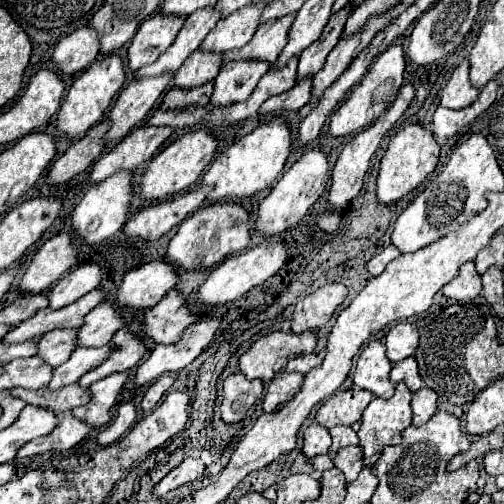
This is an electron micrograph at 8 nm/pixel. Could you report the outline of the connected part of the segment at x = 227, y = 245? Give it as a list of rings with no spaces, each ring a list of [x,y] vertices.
[[[215,203],[215,207],[201,207],[179,225],[167,247],[167,261],[183,271],[215,267],[229,255],[243,251],[249,245],[249,239],[249,213],[245,207],[235,203]]]

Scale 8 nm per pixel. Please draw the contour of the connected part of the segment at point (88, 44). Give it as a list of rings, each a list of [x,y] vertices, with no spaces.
[[[83,27],[57,43],[51,61],[59,73],[73,77],[83,69],[87,69],[97,59],[97,53],[99,43],[95,39],[95,31]]]

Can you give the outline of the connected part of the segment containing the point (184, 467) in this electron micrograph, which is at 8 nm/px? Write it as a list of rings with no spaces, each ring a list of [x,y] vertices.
[[[185,459],[181,465],[177,465],[175,469],[171,469],[155,487],[153,487],[153,493],[157,497],[169,493],[171,489],[177,489],[185,483],[191,483],[195,479],[201,479],[205,477],[205,465],[201,459]]]

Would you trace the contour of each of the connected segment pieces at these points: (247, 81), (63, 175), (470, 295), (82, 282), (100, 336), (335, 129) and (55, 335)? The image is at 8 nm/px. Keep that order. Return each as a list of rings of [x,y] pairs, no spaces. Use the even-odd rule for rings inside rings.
[[[263,61],[231,63],[231,67],[223,67],[215,79],[209,107],[227,107],[231,103],[247,101],[267,69],[269,63]]]
[[[101,121],[95,127],[91,127],[83,139],[79,139],[77,143],[73,143],[51,165],[51,169],[47,173],[47,185],[67,183],[69,179],[73,179],[75,175],[79,175],[81,171],[85,171],[91,163],[95,163],[103,155],[105,145],[101,143],[101,137],[107,131],[107,127],[109,127],[109,123]]]
[[[465,263],[459,277],[455,277],[451,283],[447,283],[447,287],[443,287],[441,291],[451,301],[463,303],[463,301],[475,299],[481,293],[481,289],[483,289],[483,281],[475,269],[475,263]]]
[[[87,263],[71,269],[67,275],[63,275],[63,279],[57,281],[55,289],[47,293],[49,307],[61,309],[75,303],[79,297],[95,289],[99,281],[101,281],[101,269],[95,263]]]
[[[99,303],[85,315],[85,321],[77,331],[77,347],[103,347],[121,327],[123,321],[119,319],[113,305]]]
[[[391,45],[387,51],[383,51],[371,65],[369,73],[363,77],[363,81],[353,87],[349,99],[331,115],[331,123],[329,123],[329,133],[331,137],[347,137],[353,133],[359,133],[361,129],[365,129],[367,125],[371,125],[371,121],[377,121],[381,117],[381,113],[391,107],[391,103],[395,101],[399,87],[403,83],[403,71],[405,71],[405,55],[403,55],[403,47],[401,45]]]
[[[59,329],[43,335],[37,341],[37,357],[51,367],[59,367],[75,349],[75,329]]]

